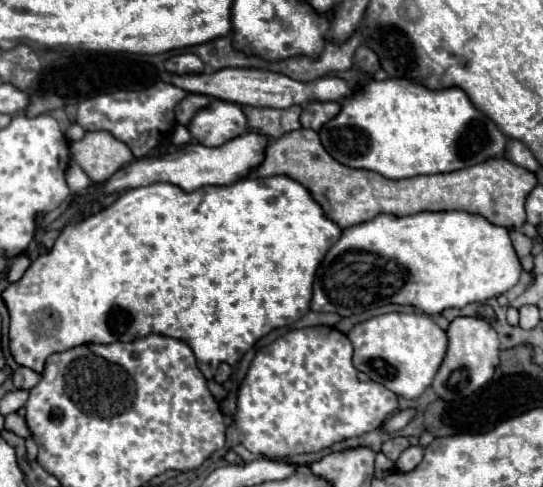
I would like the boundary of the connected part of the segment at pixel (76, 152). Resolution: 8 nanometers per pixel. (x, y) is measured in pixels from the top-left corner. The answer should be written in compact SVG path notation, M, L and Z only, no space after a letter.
M108 131L86 133L82 141L70 145L70 153L72 161L78 163L94 183L104 183L110 175L134 159L128 145Z

